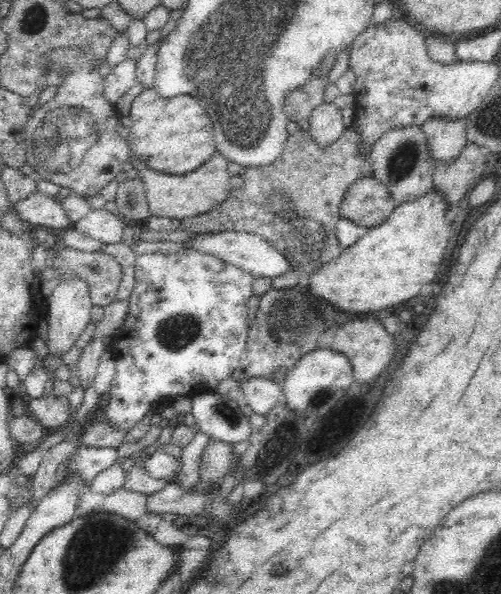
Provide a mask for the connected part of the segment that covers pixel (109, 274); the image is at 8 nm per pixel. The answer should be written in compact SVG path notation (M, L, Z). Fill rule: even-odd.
M60 247L54 251L52 271L60 274L60 279L76 276L88 283L92 305L106 306L116 300L116 292L122 279L122 268L114 260L112 254L100 251L78 251L68 247Z

